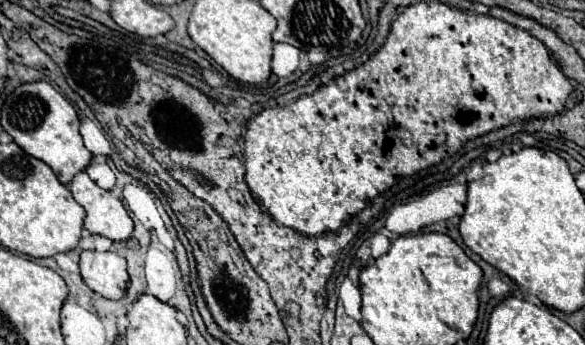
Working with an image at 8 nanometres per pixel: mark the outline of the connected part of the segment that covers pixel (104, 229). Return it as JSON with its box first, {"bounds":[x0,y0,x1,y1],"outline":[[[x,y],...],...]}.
{"bounds":[69,172,133,240],"outline":[[[79,172],[69,190],[73,198],[85,208],[85,228],[91,234],[105,236],[109,240],[127,240],[133,234],[133,220],[123,202],[109,190],[99,188],[87,172]]]}

